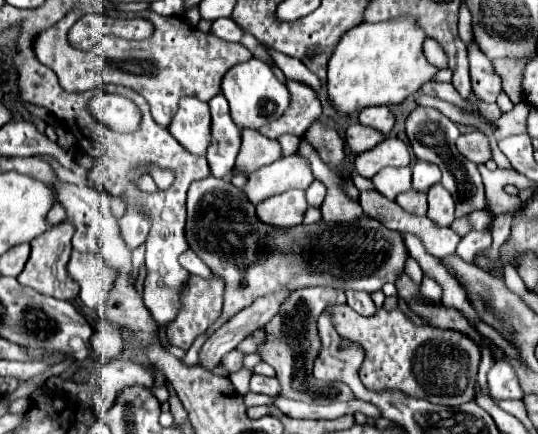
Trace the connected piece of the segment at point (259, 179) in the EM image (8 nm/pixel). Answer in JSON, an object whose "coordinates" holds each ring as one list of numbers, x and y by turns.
{"coordinates":[[293,154,249,174,247,184,243,186,243,194,249,198,251,204,259,204,269,196,275,196,293,188,307,190,313,180,315,178,311,174,309,162]]}

